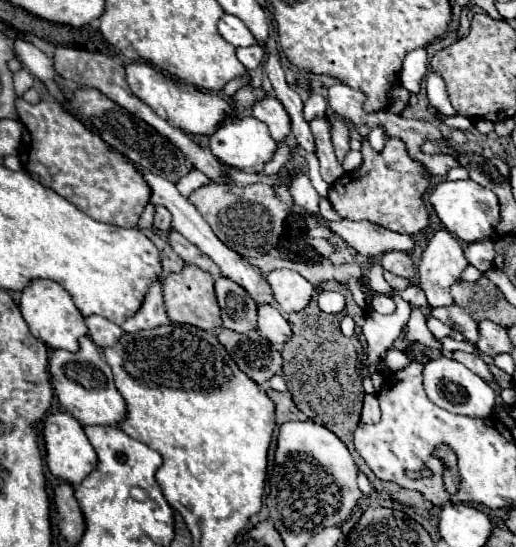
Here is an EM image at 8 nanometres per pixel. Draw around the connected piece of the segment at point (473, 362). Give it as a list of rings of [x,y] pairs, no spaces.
[[[454,351],[452,357],[454,357],[456,361],[460,361],[460,363],[464,363],[470,371],[474,371],[476,375],[480,375],[484,381],[488,381],[488,383],[492,381],[492,375],[490,375],[488,365],[486,365],[482,359],[478,359],[476,355],[472,355],[472,353],[464,353],[464,351]]]

